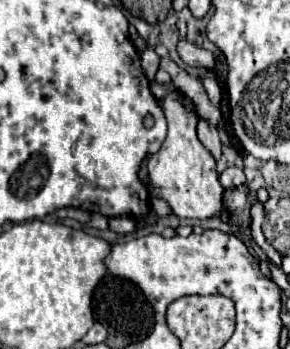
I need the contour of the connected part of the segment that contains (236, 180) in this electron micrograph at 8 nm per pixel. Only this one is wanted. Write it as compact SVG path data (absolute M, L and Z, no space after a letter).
M230 166L220 174L220 182L224 188L236 188L236 186L242 186L246 182L246 178L244 178L244 172L240 168Z

